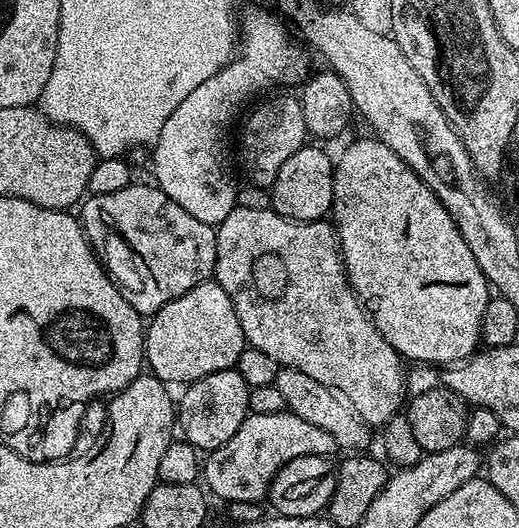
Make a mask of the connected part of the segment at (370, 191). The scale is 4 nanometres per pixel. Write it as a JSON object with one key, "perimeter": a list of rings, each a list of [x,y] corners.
{"perimeter":[[[376,136],[361,138],[358,142],[353,142],[341,154],[341,159],[336,159],[333,167],[333,208],[331,211],[331,221],[337,232],[337,244],[341,248],[341,263],[345,265],[345,274],[349,277],[349,287],[357,294],[357,299],[364,306],[366,314],[375,324],[375,328],[395,348],[395,352],[400,354],[402,359],[413,362],[430,362],[433,366],[448,368],[456,363],[477,353],[481,342],[481,325],[483,324],[483,312],[487,312],[487,304],[491,297],[491,287],[483,276],[479,264],[475,264],[475,256],[471,256],[471,248],[463,241],[463,236],[459,236],[459,228],[455,228],[455,220],[447,213],[447,208],[439,204],[435,192],[419,180],[419,176],[387,144],[383,144]]]}

